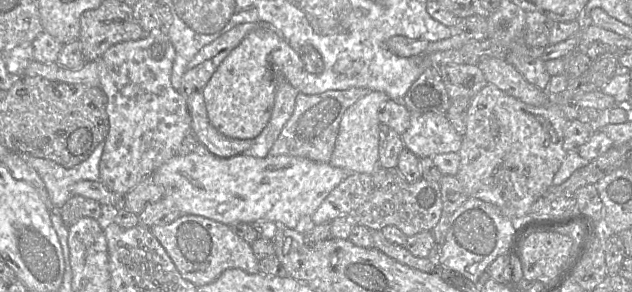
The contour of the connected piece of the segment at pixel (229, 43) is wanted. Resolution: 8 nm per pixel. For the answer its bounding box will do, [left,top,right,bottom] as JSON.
[186,23,259,70]

